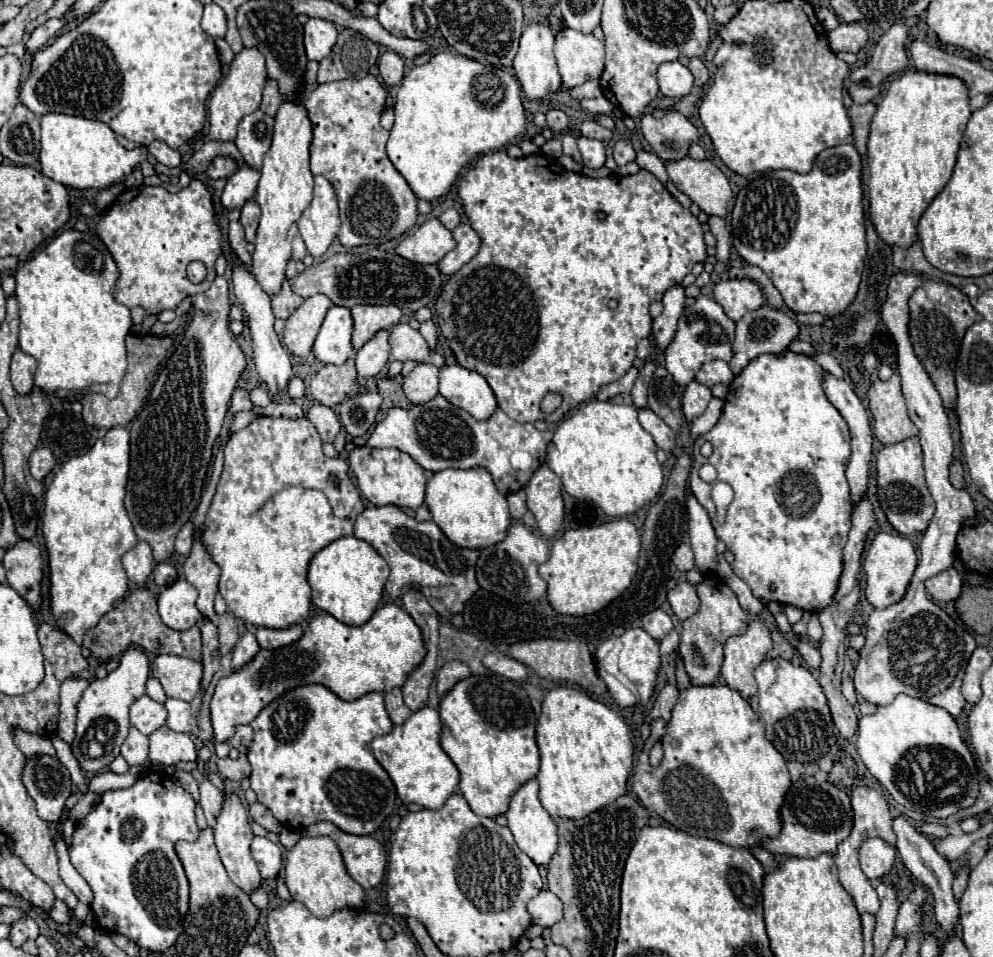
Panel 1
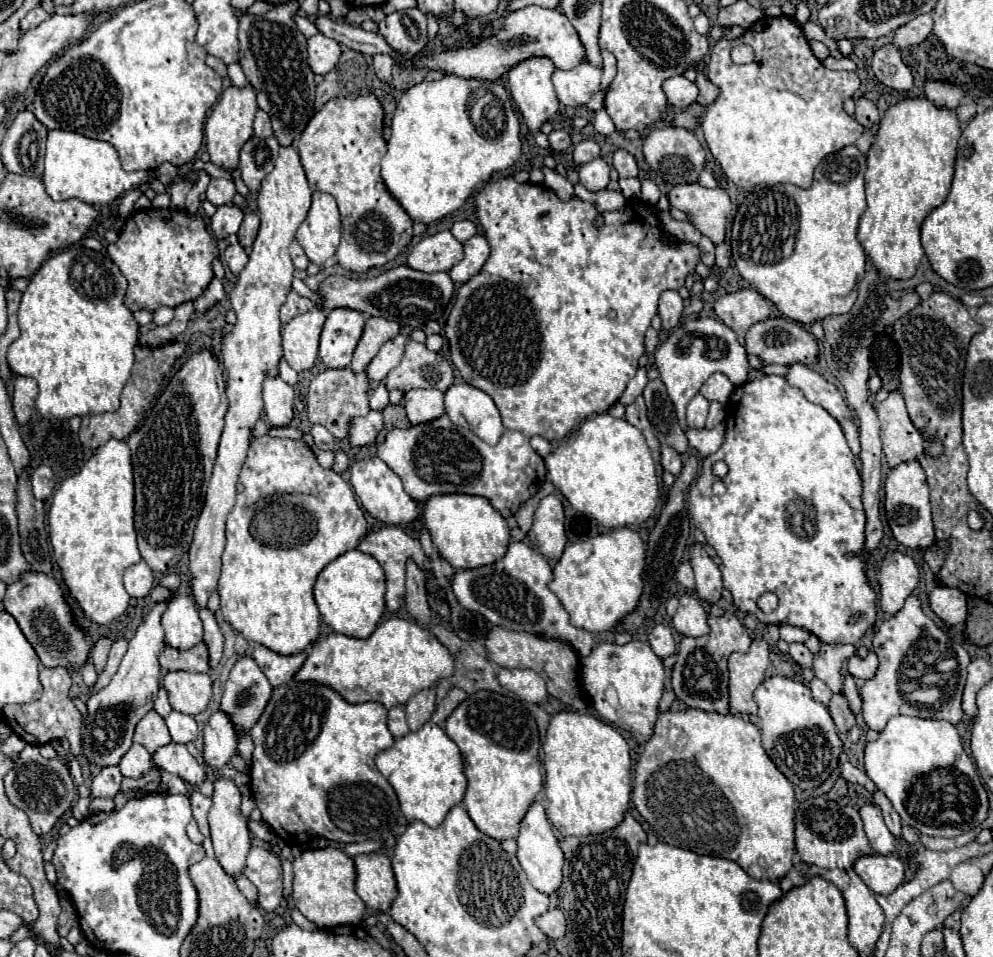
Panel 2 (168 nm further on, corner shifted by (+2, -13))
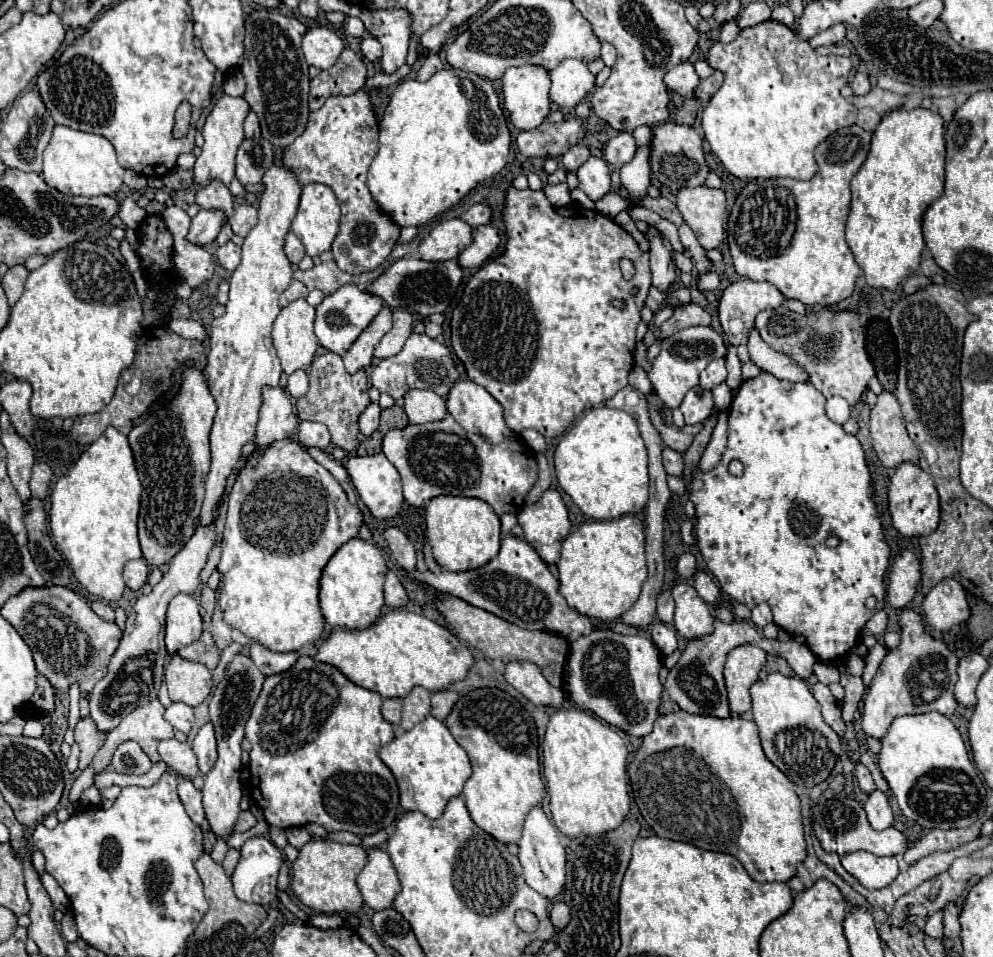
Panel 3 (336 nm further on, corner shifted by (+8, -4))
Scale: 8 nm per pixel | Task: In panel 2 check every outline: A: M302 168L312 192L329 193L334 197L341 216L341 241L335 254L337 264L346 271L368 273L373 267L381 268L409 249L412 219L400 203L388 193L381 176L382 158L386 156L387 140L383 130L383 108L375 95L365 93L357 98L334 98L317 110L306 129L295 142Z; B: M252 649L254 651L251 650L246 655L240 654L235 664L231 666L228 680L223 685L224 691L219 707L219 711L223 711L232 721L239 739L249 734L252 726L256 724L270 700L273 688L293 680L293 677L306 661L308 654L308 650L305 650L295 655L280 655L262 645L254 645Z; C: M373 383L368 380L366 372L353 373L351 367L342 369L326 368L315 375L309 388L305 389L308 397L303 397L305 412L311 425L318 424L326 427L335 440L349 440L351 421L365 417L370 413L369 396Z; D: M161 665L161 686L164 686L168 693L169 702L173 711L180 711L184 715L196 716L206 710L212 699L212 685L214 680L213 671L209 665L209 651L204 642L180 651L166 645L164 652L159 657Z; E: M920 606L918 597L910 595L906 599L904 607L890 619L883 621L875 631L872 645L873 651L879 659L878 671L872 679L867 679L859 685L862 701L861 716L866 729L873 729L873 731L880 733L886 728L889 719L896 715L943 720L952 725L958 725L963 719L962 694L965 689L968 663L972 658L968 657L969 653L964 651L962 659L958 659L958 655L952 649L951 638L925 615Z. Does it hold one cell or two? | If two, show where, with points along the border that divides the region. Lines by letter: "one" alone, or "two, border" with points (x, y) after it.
A: one
B: two, border (250, 652), (250, 656), (273, 687)
C: one
D: two, border (162, 673), (171, 670), (190, 670), (192, 672), (211, 674)
E: one

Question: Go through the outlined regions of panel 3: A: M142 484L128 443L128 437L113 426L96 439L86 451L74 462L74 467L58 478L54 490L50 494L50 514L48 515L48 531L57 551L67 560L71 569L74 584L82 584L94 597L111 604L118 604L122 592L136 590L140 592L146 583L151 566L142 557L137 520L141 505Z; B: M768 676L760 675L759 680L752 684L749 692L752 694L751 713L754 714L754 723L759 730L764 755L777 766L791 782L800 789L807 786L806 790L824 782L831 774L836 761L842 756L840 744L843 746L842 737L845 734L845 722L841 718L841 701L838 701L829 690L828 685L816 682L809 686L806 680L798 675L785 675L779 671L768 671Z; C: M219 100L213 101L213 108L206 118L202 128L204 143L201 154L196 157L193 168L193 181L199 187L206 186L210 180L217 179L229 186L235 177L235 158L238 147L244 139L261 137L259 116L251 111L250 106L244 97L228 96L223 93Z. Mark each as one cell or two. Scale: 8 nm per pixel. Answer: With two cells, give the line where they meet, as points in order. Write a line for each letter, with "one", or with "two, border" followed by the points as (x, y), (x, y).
A: two, border (141, 557), (130, 559), (122, 568), (122, 578), (126, 590)
B: two, border (811, 686), (810, 693), (818, 704), (822, 719), (841, 737)
C: two, border (250, 110), (242, 123), (245, 138)

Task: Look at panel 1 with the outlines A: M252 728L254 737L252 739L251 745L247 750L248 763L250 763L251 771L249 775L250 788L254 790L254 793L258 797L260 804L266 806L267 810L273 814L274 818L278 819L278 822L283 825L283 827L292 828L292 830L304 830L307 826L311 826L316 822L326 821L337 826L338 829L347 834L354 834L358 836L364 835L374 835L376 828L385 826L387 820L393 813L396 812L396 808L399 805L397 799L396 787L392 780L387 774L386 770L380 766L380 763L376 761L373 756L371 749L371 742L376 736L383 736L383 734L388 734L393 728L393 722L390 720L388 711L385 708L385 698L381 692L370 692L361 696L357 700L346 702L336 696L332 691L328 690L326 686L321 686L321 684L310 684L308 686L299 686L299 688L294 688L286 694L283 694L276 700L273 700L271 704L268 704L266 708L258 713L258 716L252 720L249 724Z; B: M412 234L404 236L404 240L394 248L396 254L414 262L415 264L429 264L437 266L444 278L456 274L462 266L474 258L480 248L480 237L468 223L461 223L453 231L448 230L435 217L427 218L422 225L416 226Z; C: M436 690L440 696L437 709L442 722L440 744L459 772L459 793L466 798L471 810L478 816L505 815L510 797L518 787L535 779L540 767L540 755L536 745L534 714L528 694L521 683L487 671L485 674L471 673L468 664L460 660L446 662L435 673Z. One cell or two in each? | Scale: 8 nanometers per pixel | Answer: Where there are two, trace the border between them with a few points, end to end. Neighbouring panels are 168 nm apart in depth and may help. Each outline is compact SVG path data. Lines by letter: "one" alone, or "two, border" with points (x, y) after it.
A: one
B: two, border (452, 231), (454, 247), (434, 264)
C: two, border (471, 674), (460, 679), (441, 699)

